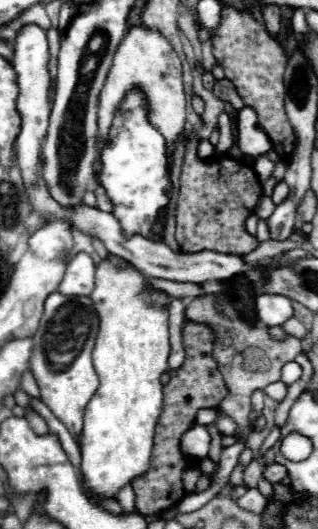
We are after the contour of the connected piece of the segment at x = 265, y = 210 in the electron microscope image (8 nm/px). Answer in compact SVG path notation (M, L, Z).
M263 196L263 198L261 198L261 204L257 206L257 212L255 212L255 214L257 214L259 218L267 220L267 218L273 214L273 210L275 210L275 204L273 204L273 200L271 200L269 196Z

